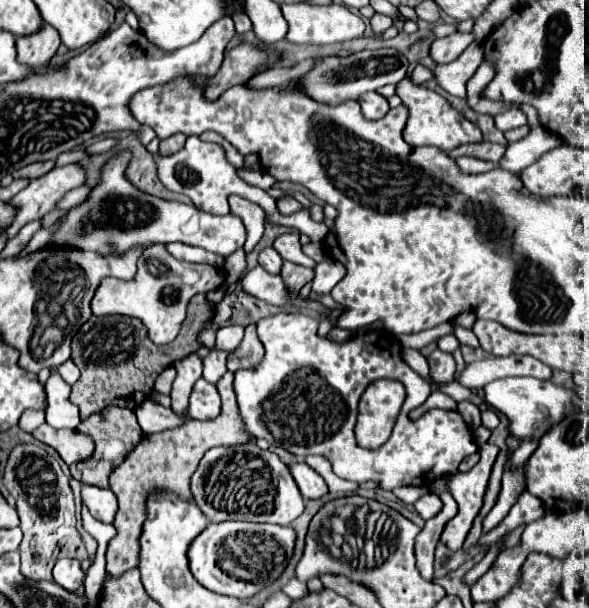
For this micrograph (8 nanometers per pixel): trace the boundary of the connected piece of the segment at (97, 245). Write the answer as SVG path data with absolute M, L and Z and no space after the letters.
M121 151L115 159L111 159L101 177L101 185L93 189L89 199L71 209L65 221L61 223L57 235L49 243L63 243L67 247L83 247L99 253L107 253L109 249L125 251L127 247L139 243L185 243L193 247L201 247L213 251L217 255L231 255L233 251L245 245L245 225L237 215L211 215L199 211L193 205L185 205L179 201L165 201L153 195L147 195L135 189L123 175L125 165L131 153Z

